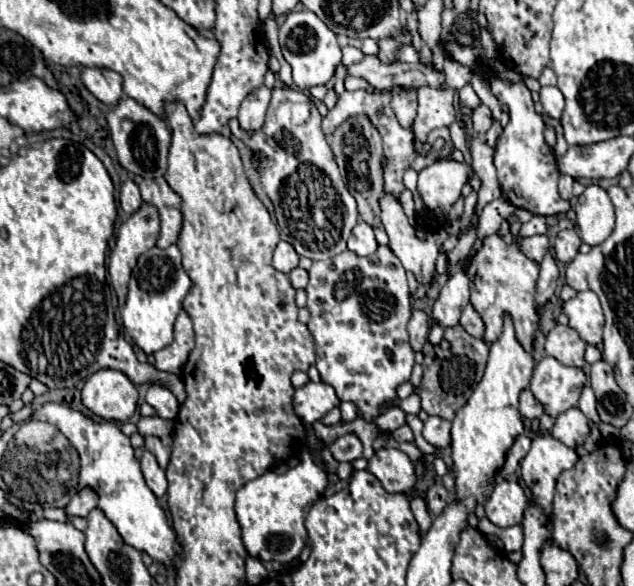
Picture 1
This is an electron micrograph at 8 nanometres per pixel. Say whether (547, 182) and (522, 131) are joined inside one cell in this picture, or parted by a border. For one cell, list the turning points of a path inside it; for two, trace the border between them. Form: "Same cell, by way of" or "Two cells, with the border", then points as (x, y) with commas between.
Same cell, by way of (536, 182), (534, 152)

